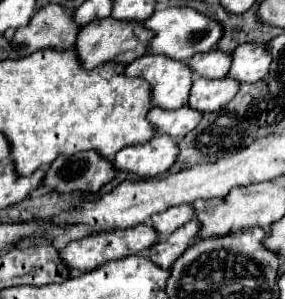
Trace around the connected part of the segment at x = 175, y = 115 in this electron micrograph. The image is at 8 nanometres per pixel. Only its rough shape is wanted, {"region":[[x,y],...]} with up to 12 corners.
{"region":[[153,107],[147,119],[157,133],[179,141],[197,127],[201,113]]}

